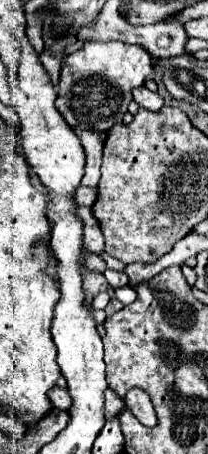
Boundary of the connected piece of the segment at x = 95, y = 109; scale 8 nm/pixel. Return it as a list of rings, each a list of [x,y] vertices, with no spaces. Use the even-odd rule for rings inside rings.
[[[86,42],[78,52],[70,54],[70,58],[62,62],[56,108],[64,116],[68,126],[74,130],[88,128],[108,132],[108,128],[122,122],[122,116],[126,114],[128,104],[132,100],[132,88],[142,86],[150,74],[152,74],[152,56],[150,52],[142,50],[142,46],[130,46],[126,42]]]

